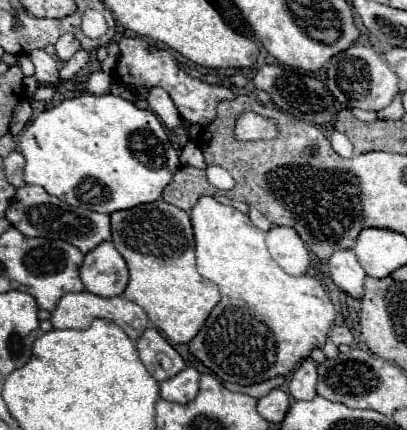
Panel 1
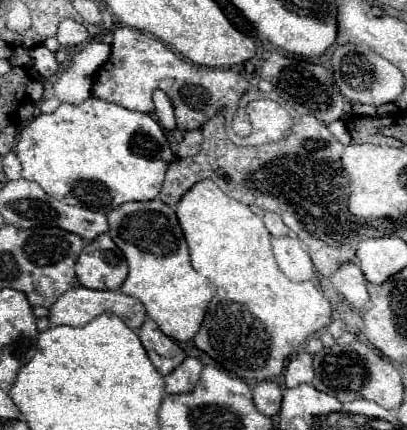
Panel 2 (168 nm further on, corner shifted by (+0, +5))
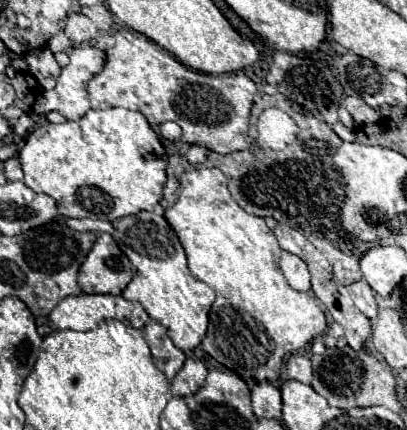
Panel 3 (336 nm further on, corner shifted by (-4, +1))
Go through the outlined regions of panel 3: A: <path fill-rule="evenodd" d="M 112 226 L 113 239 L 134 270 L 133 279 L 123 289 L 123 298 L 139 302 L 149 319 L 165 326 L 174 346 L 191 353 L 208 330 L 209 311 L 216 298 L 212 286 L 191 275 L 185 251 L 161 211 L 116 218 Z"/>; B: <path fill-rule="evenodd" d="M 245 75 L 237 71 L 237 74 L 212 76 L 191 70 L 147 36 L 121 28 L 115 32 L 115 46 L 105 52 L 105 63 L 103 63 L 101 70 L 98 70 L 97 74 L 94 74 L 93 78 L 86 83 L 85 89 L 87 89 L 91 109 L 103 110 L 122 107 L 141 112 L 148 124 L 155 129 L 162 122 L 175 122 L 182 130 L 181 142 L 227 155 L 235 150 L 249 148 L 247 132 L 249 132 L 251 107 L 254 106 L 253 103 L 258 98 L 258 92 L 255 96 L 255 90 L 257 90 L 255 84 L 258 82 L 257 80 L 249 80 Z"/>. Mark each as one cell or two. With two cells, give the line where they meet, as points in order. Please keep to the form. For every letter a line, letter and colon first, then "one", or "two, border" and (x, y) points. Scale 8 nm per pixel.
A: one
B: one

